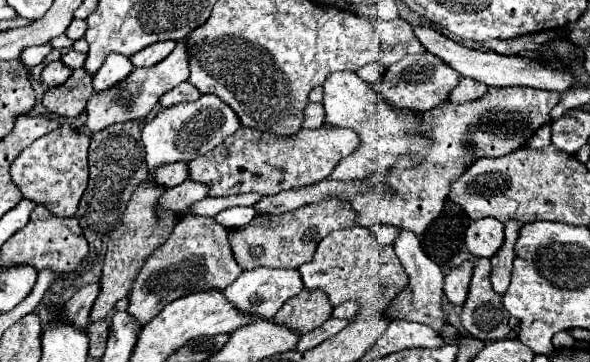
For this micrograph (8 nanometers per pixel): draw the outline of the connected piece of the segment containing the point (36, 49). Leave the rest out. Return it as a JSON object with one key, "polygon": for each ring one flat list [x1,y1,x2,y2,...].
{"polygon":[[41,44,41,46,29,46,21,52,21,64,25,64,27,68,33,68,37,64,41,64,45,60,45,56,51,52,49,44]]}

